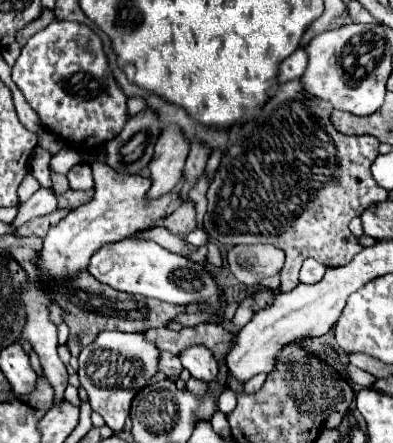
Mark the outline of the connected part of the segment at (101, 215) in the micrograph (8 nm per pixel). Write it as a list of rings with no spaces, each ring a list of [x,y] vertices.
[[[92,160],[90,168],[94,176],[96,196],[88,204],[72,210],[44,238],[44,248],[40,252],[38,266],[54,278],[64,278],[80,270],[86,270],[88,260],[98,248],[110,242],[126,240],[138,232],[152,228],[158,220],[166,218],[170,214],[170,206],[180,200],[176,190],[150,200],[148,190],[152,186],[152,180],[148,176],[116,172],[100,160]]]

